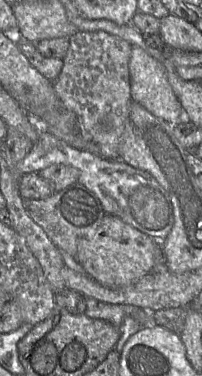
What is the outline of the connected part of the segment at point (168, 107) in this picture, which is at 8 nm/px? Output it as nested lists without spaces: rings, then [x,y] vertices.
[[[132,46],[129,74],[132,101],[140,104],[155,117],[173,125],[185,118],[183,108],[168,82],[164,65],[138,46]]]

